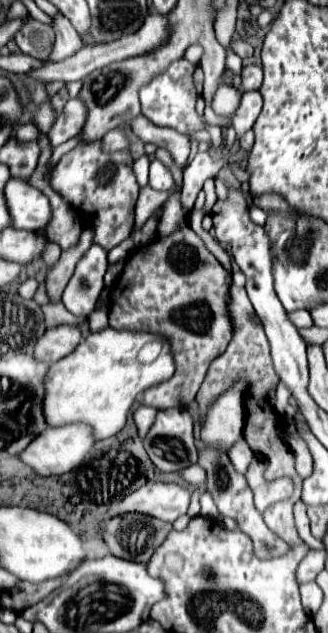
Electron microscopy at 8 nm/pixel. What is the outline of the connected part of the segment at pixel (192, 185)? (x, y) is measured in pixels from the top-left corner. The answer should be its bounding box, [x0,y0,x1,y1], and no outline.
[180,152,224,216]

